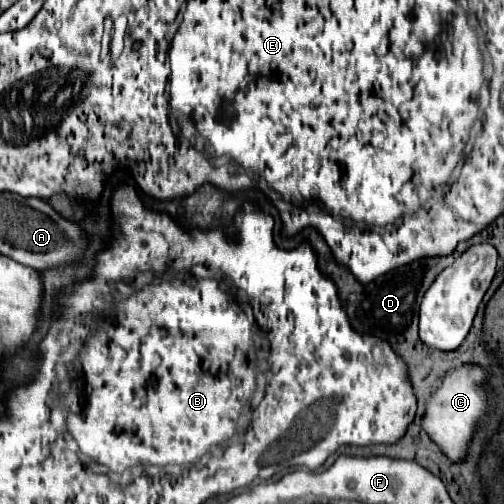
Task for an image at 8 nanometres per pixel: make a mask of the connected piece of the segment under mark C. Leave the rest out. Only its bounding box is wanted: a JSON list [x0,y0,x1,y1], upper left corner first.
[422,367,488,461]

